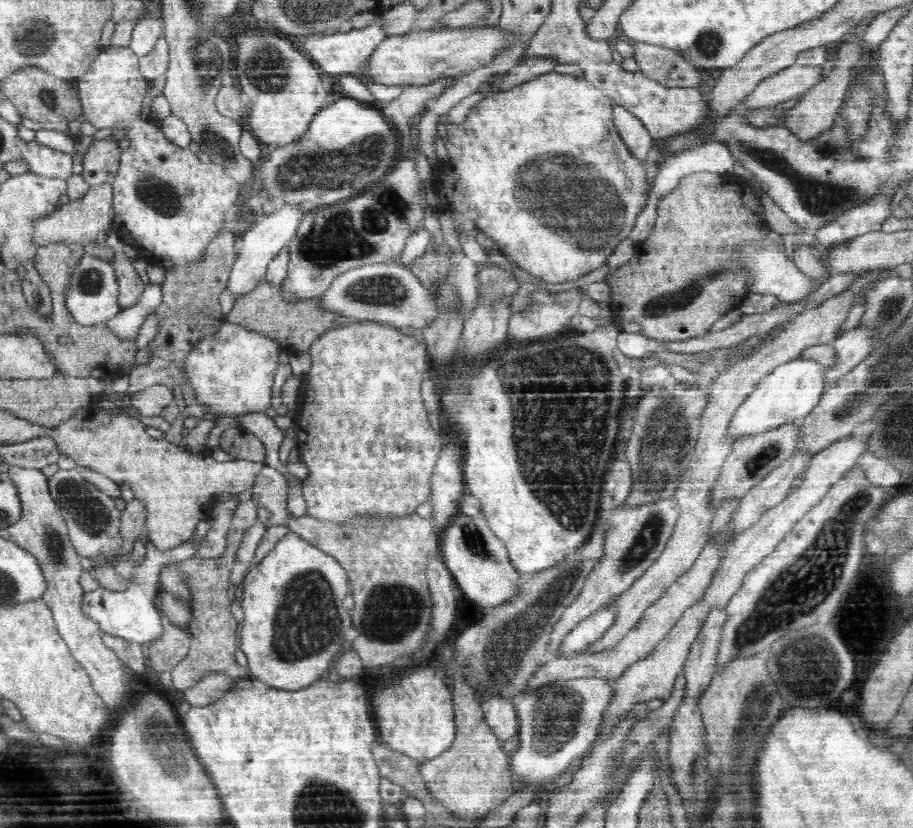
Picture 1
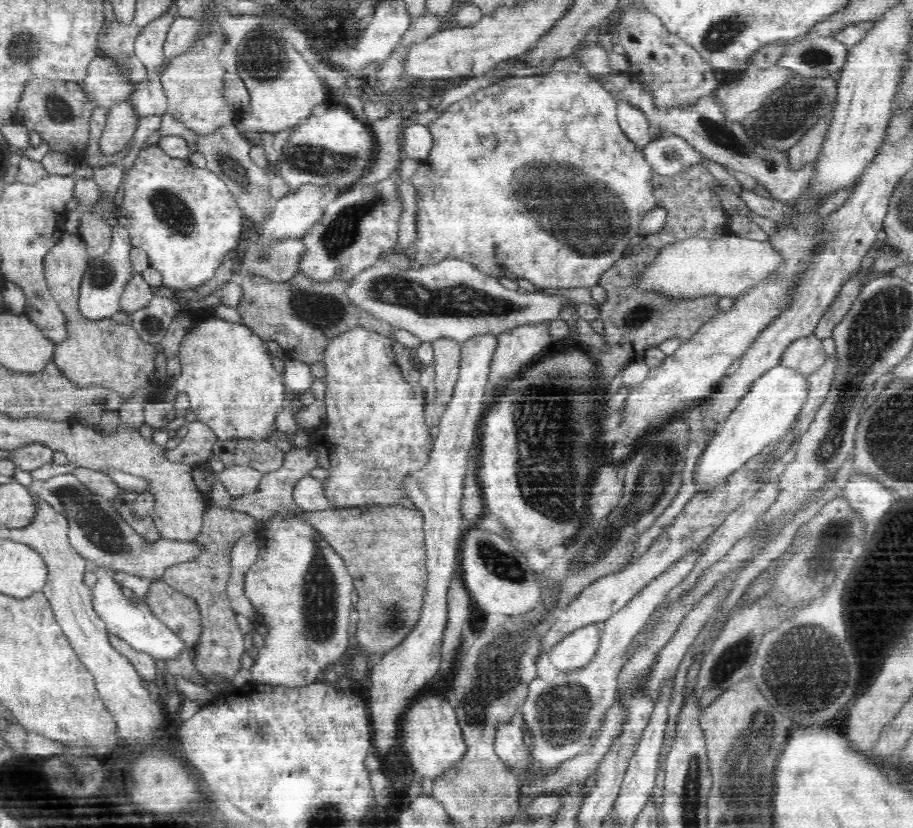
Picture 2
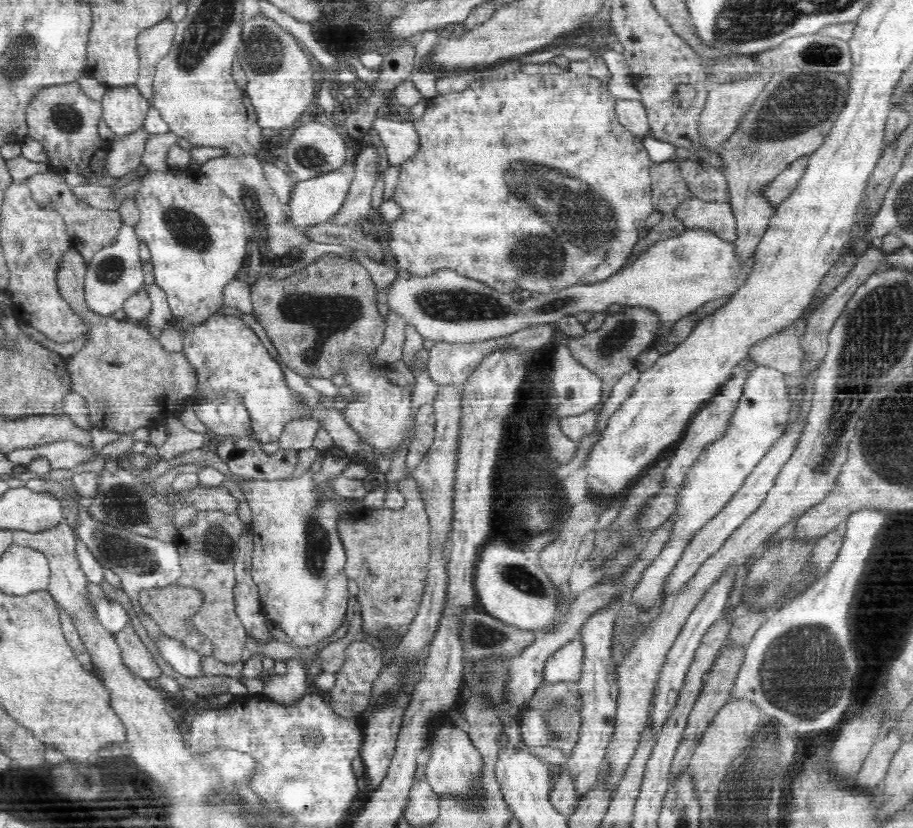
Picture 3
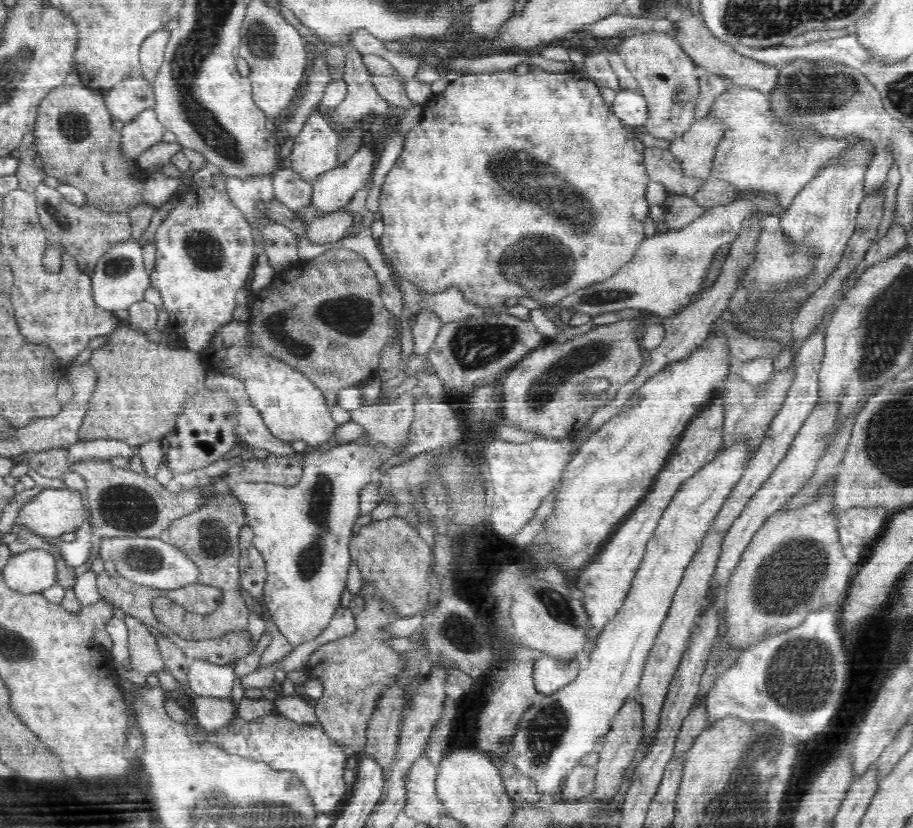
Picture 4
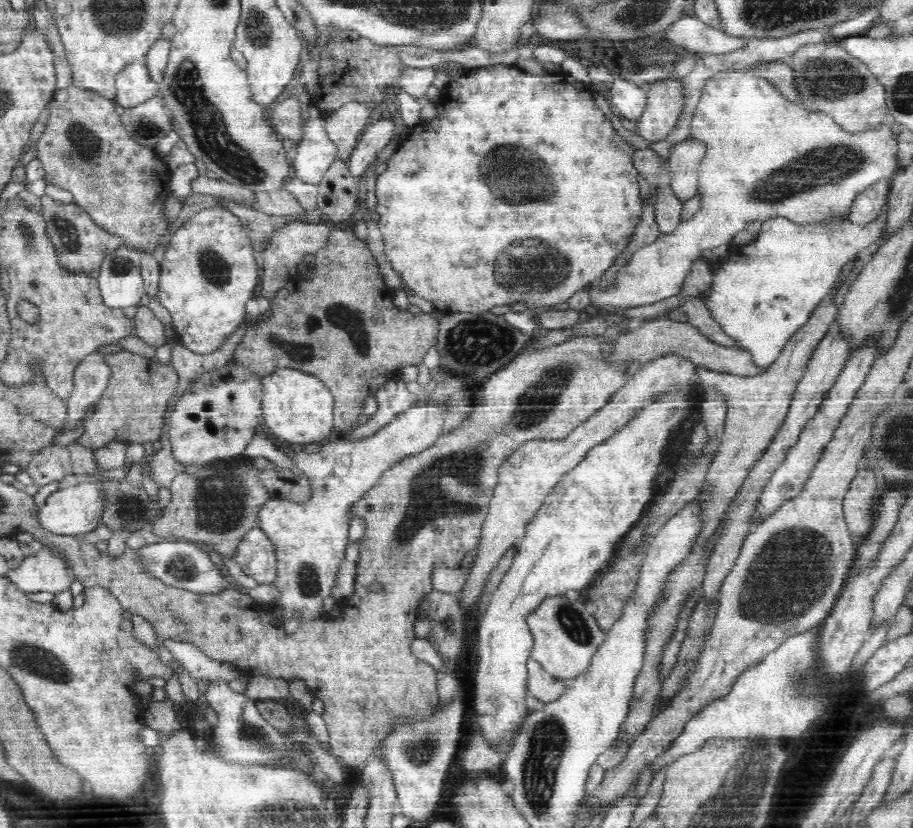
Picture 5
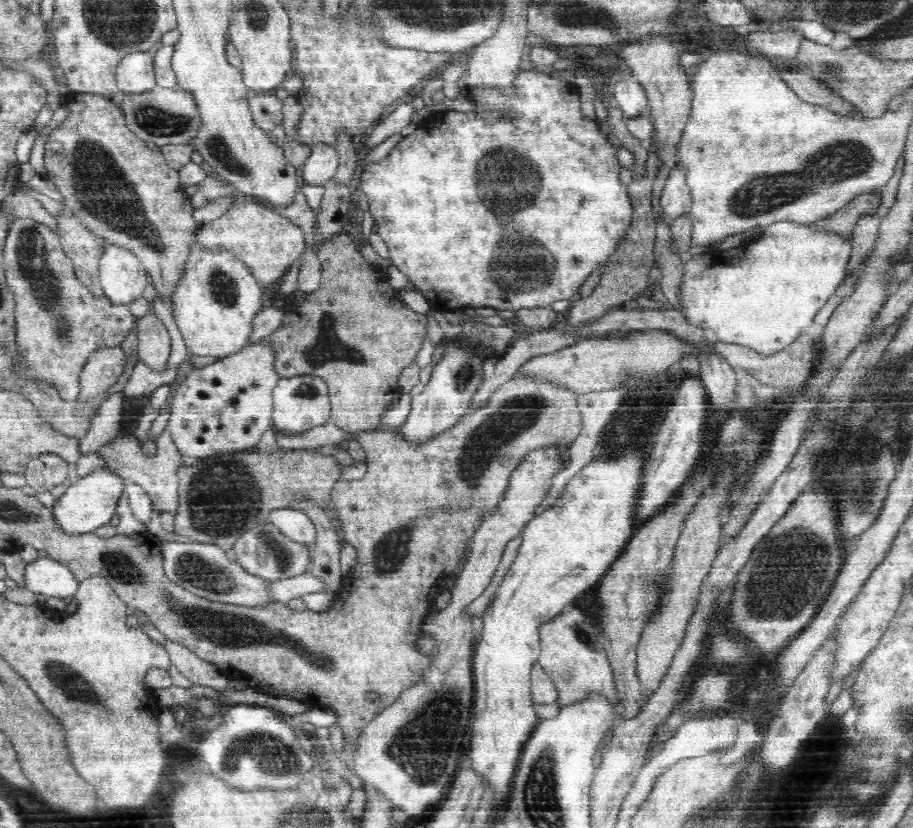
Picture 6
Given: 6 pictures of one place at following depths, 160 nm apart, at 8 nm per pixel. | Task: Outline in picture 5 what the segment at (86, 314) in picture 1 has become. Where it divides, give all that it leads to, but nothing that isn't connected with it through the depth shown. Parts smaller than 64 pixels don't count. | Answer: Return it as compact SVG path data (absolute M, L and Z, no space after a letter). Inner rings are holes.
M124 245L105 256L96 281L106 306L123 309L139 305L145 294L140 268L140 253Z

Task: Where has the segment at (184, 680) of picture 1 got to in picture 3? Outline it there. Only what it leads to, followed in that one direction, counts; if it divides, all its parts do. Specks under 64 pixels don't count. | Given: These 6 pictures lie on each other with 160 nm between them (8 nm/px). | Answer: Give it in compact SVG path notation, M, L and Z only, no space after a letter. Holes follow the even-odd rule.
M207 511L192 514L190 522L177 528L172 543L176 545L181 565L184 568L182 578L177 582L182 586L194 586L204 593L204 604L189 618L198 634L214 643L214 658L225 664L234 664L240 660L248 635L245 626L236 612L235 586L237 575L235 562L240 557L240 534L247 532L247 526L236 513Z

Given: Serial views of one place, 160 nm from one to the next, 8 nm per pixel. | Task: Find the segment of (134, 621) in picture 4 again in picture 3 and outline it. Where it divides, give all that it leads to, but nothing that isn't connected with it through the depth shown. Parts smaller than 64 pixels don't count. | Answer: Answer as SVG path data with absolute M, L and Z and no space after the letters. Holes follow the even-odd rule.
M130 622L114 637L120 647L122 665L128 673L146 680L160 676L160 667Z

